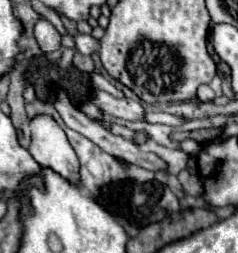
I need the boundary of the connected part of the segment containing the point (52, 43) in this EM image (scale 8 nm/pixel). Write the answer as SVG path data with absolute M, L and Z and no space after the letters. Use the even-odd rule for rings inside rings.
M40 18L34 26L34 36L36 36L36 42L40 44L44 56L50 62L58 62L60 60L60 34L58 34L58 30L46 18Z

